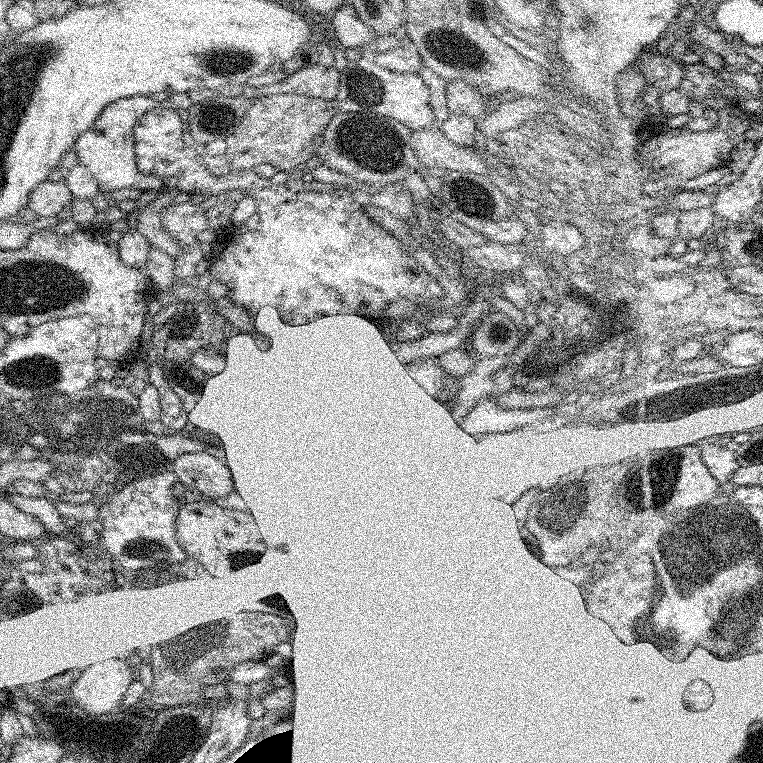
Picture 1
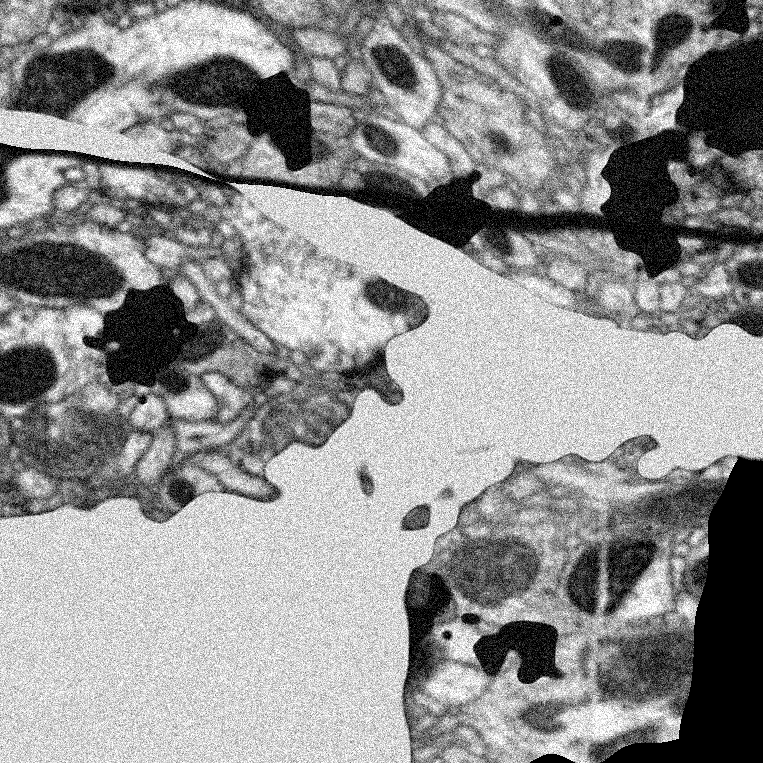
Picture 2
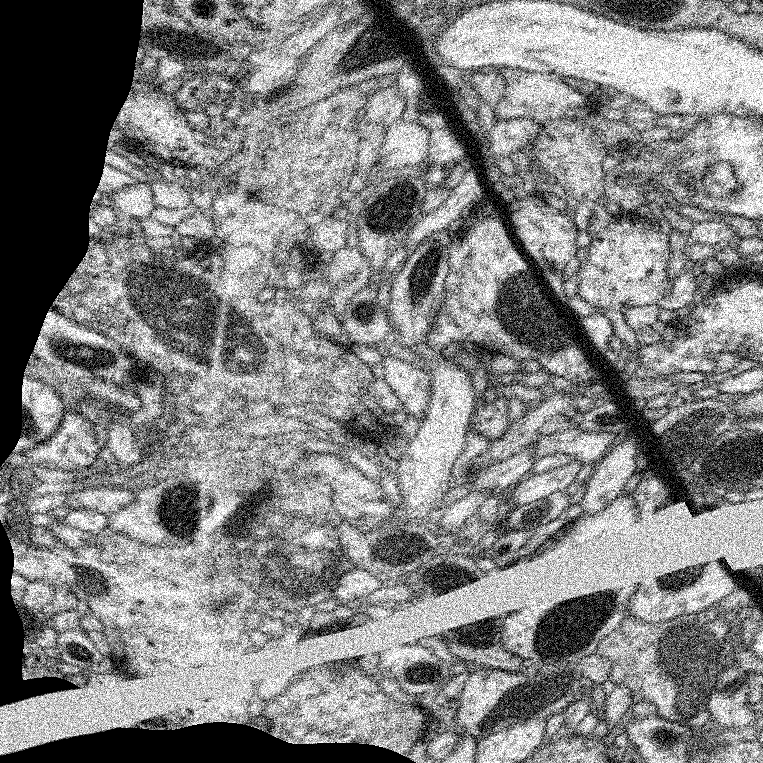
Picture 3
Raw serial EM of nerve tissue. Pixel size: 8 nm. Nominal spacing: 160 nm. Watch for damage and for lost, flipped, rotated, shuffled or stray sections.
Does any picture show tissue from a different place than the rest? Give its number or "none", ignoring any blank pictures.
none

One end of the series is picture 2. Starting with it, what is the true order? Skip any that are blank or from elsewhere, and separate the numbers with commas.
2, 1, 3

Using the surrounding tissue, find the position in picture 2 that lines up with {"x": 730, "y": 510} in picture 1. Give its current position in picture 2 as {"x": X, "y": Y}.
{"x": 689, "y": 642}

